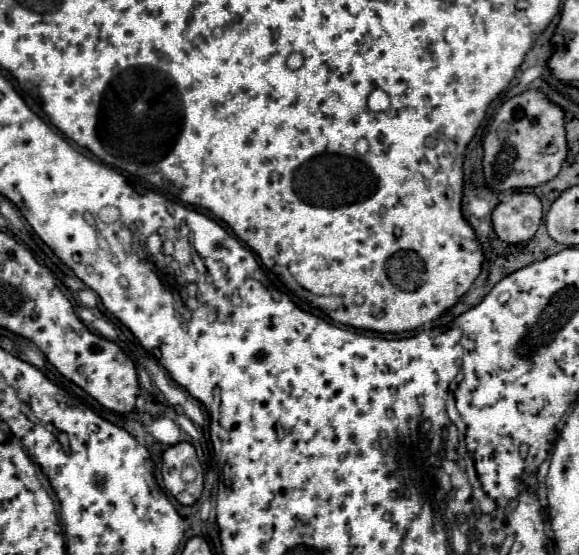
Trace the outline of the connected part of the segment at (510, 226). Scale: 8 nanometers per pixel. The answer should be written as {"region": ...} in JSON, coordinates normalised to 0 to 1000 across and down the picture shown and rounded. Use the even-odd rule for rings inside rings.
{"region":[[[888,346],[881,360],[853,375],[850,400],[864,432],[881,440],[908,436],[936,400],[936,364],[919,346]]]}

